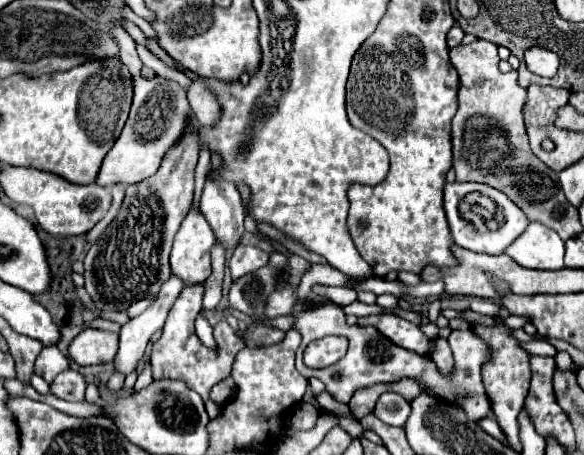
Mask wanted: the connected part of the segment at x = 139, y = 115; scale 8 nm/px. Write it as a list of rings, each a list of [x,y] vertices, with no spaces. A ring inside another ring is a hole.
[[[111,20],[107,26],[113,32],[115,40],[119,42],[121,62],[131,72],[133,104],[131,104],[131,112],[129,112],[129,118],[125,122],[121,136],[117,138],[117,142],[113,144],[113,148],[109,150],[109,154],[103,160],[101,176],[97,178],[97,184],[109,186],[109,184],[121,182],[121,184],[129,186],[129,184],[137,184],[137,182],[147,180],[153,174],[157,174],[165,154],[183,138],[185,132],[189,132],[191,106],[189,106],[189,100],[185,100],[187,90],[181,84],[177,84],[175,80],[167,80],[167,78],[161,78],[161,76],[143,78],[141,76],[143,64],[141,64],[141,60],[135,52],[135,46],[133,46],[135,40],[115,20]]]

